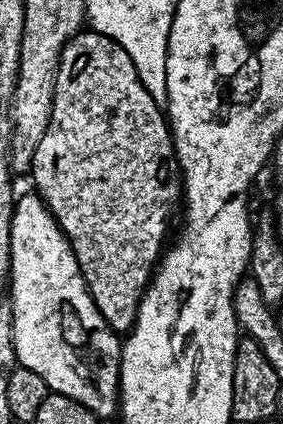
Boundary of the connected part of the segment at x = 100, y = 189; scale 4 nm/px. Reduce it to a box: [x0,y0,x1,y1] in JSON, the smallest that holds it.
[29,31,181,335]

